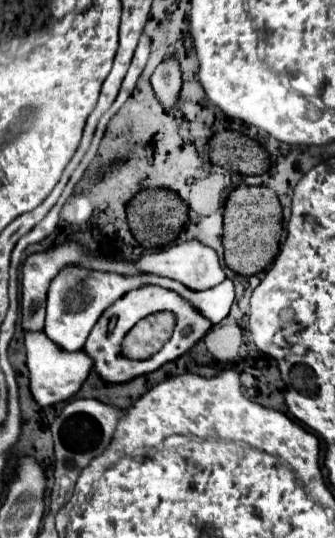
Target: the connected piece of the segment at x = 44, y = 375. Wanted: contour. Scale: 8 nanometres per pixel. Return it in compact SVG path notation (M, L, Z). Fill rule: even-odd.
M42 331L26 333L26 351L28 351L26 363L30 371L30 391L40 407L50 407L74 397L80 391L82 383L86 381L88 373L92 371L92 359L88 359L84 351L78 353L62 351L56 343L50 343L50 339L46 339Z

